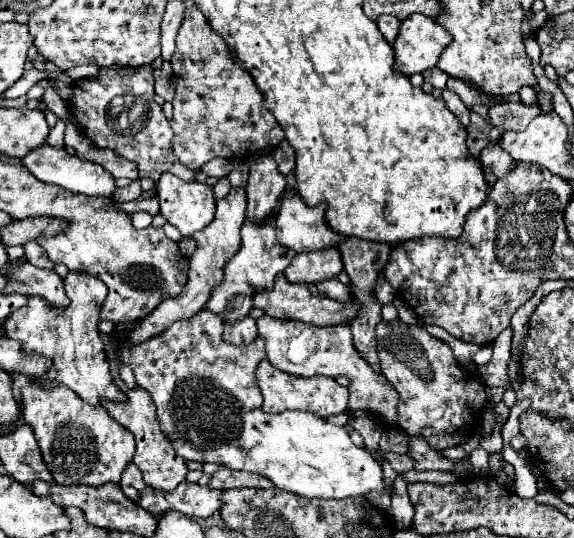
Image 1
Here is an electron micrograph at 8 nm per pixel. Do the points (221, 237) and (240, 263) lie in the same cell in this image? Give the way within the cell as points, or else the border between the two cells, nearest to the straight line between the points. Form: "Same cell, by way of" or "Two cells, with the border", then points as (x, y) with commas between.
Two cells, with the border (204, 309), (206, 301), (209, 301), (214, 289), (223, 281), (227, 262), (231, 260), (240, 248), (240, 231), (246, 221)

